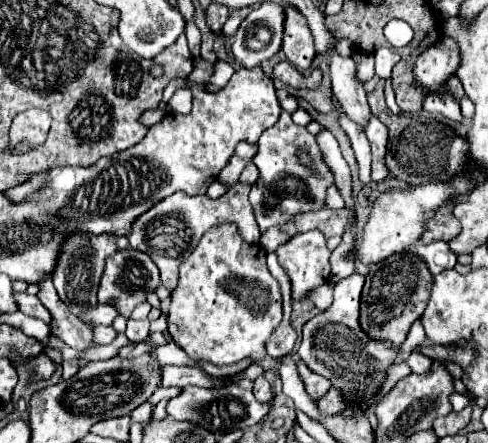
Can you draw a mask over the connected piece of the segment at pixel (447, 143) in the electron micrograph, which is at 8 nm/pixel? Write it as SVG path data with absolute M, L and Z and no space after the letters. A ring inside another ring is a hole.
M379 81L373 95L367 97L371 113L389 129L389 143L387 143L387 155L385 163L393 177L409 183L419 185L427 181L445 181L457 173L465 165L467 159L467 141L453 133L445 123L437 121L425 111L413 113L413 115L393 115L389 107L385 105L383 95L383 81Z

